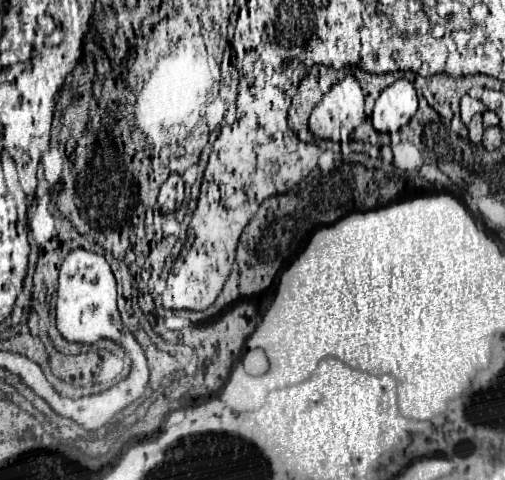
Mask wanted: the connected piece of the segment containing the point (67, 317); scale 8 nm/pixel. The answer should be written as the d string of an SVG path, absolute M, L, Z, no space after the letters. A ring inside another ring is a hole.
M84 248L72 250L62 266L60 266L60 278L58 278L58 298L56 298L56 326L60 334L69 342L78 342L86 345L93 345L101 339L110 340L120 344L126 354L130 354L130 330L124 328L118 306L116 306L116 278L110 270L110 264L106 262L104 256L86 252Z

